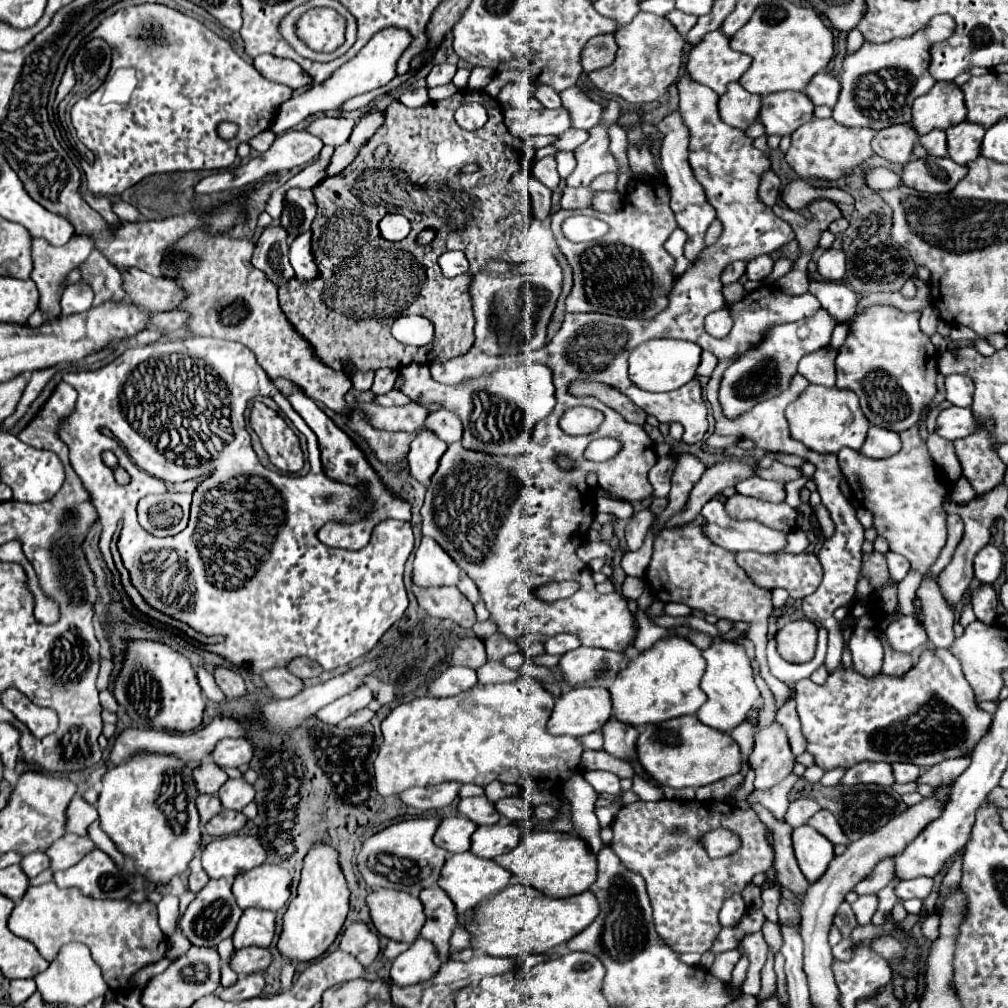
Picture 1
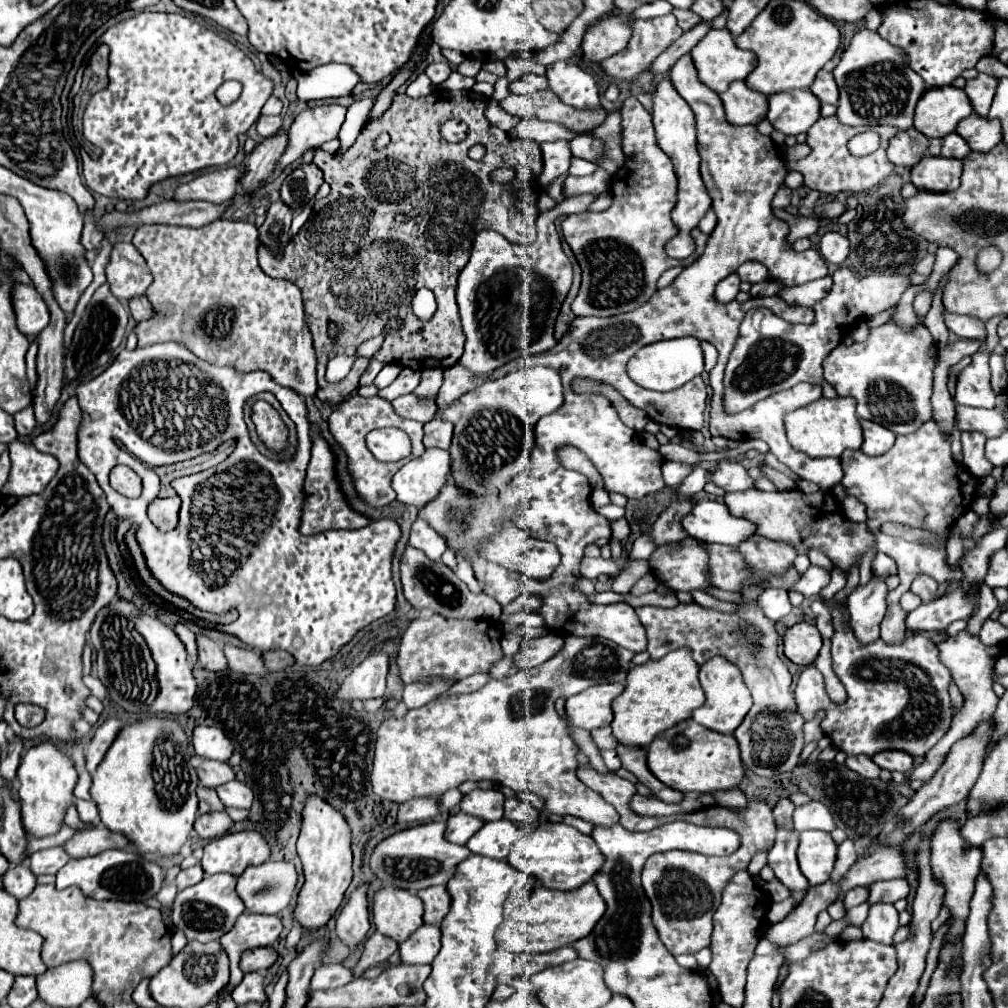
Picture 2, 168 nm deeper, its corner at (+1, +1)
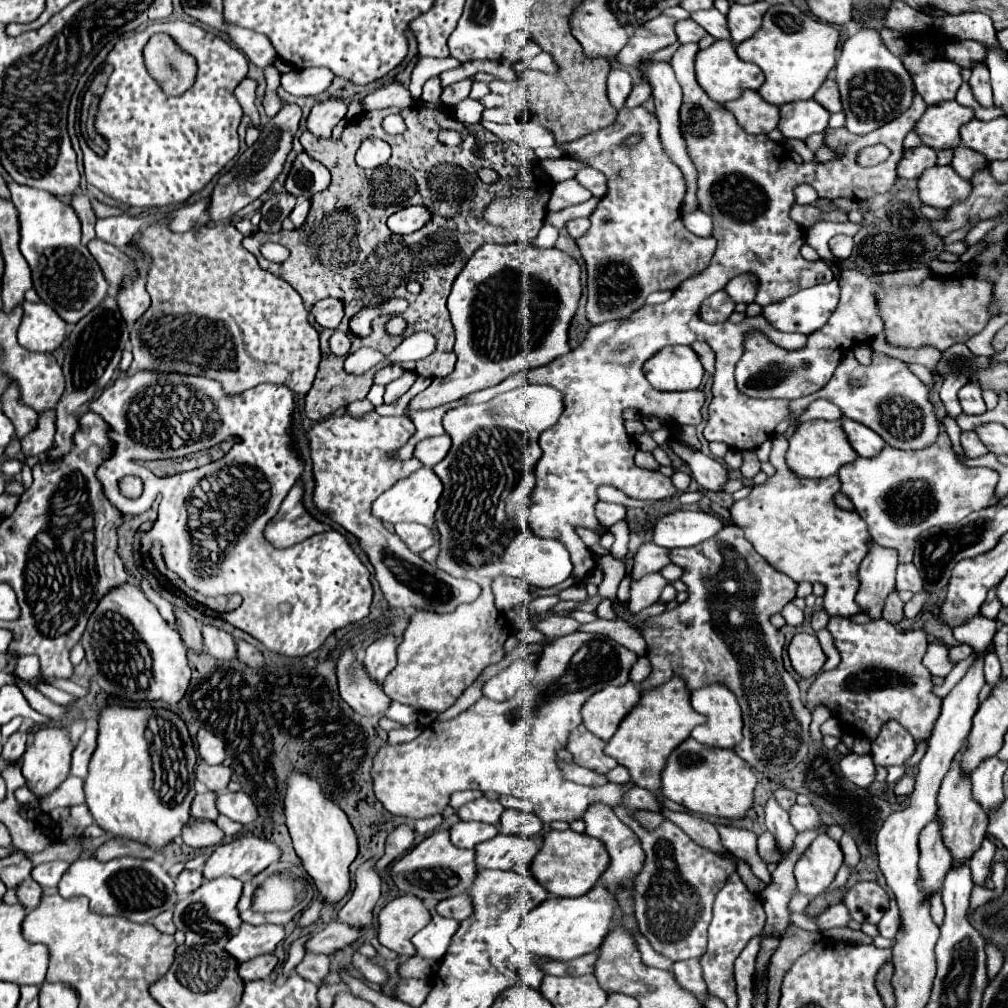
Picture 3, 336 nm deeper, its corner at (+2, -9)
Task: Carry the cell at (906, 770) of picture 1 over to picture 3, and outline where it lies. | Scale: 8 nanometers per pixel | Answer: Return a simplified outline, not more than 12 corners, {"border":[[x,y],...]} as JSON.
{"border":[[896,721],[872,743],[876,767],[902,767],[916,743]]}

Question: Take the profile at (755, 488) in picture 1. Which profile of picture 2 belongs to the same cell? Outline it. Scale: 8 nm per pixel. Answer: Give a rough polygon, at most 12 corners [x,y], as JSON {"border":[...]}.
{"border":[[719,459],[709,475],[725,491],[753,489],[753,479],[737,461]]}

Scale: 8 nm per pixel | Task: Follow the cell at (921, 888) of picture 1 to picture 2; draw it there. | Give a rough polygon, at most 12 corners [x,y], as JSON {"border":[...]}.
{"border":[[905,879],[869,885],[867,903],[895,903],[909,895]]}

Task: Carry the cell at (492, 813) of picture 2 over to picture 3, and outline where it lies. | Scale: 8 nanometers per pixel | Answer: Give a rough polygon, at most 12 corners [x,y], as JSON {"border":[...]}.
{"border":[[476,799],[462,805],[462,821],[496,825],[504,807],[498,801]]}

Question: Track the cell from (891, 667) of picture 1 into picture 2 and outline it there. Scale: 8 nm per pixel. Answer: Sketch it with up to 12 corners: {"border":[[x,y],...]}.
{"border":[[889,605],[881,621],[883,641],[905,639],[907,611]]}

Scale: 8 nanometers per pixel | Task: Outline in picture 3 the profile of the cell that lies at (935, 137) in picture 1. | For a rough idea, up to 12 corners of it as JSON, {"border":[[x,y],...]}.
{"border":[[960,145],[952,167],[970,179],[988,161],[984,155]]}

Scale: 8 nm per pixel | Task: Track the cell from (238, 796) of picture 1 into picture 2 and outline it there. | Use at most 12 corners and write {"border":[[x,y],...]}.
{"border":[[237,779],[217,787],[225,807],[249,809],[253,791]]}

